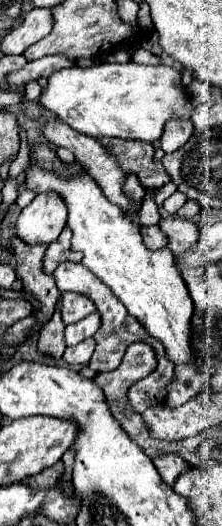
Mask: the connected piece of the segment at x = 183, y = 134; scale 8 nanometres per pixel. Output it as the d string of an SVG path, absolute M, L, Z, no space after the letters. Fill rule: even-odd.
M171 119L167 121L161 137L161 147L165 153L173 153L183 147L193 133L193 123L189 119Z

